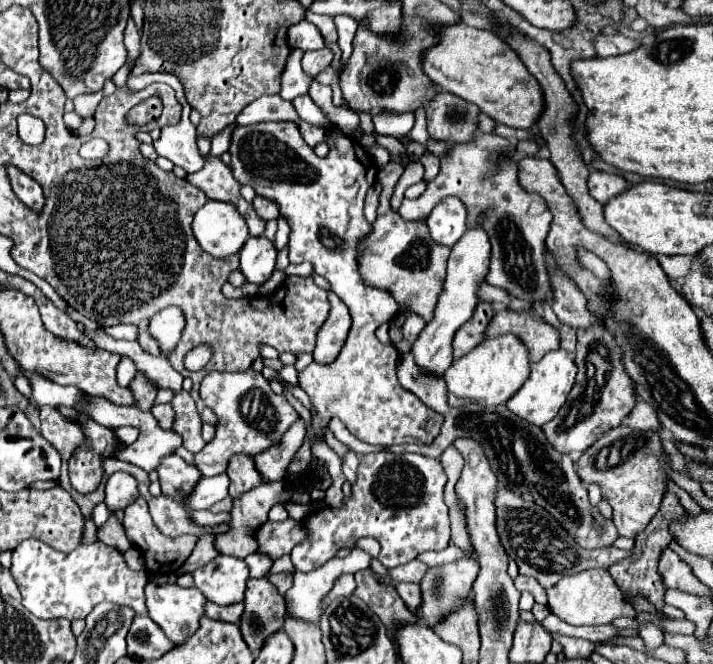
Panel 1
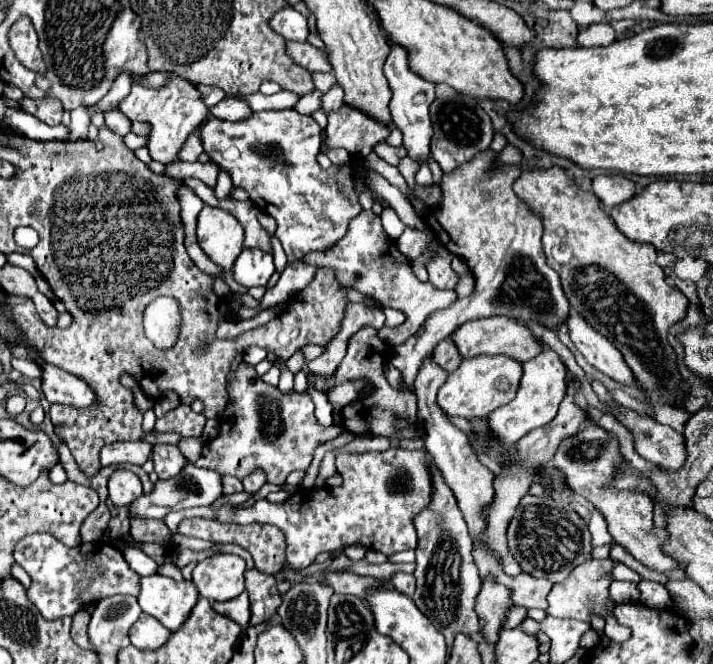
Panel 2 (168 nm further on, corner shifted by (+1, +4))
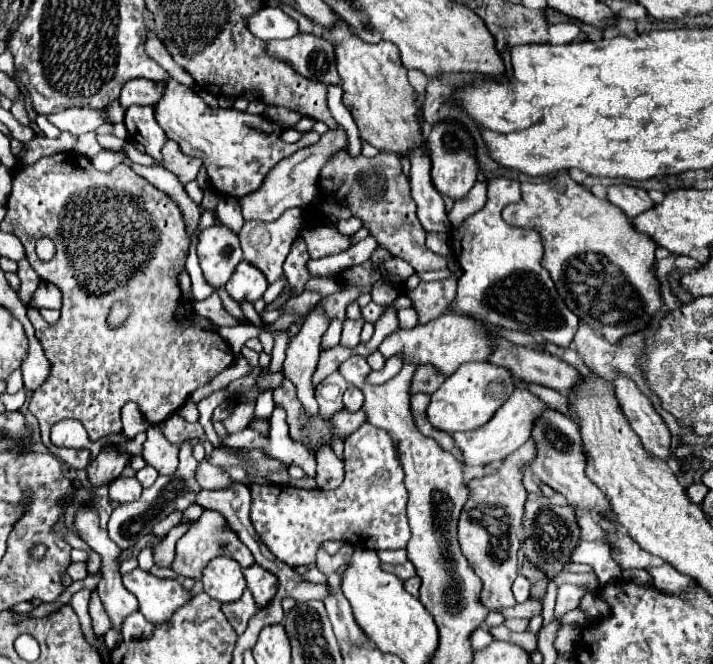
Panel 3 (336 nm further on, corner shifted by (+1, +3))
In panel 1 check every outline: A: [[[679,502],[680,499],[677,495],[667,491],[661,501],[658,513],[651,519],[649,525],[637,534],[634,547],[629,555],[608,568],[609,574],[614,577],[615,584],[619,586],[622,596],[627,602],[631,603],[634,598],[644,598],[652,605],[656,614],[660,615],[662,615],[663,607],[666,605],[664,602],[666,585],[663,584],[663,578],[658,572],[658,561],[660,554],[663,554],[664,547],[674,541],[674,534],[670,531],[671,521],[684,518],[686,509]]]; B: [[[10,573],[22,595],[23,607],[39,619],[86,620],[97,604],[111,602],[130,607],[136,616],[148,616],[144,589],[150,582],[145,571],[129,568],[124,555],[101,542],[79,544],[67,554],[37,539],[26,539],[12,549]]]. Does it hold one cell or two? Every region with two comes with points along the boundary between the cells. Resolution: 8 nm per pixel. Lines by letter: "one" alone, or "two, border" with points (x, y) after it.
A: one
B: one

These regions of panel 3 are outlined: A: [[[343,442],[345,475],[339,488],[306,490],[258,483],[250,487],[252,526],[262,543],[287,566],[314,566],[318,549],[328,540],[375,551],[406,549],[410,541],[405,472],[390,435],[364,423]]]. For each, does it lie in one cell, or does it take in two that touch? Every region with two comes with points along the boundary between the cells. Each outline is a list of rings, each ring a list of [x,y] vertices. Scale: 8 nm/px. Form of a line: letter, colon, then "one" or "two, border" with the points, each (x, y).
A: one

